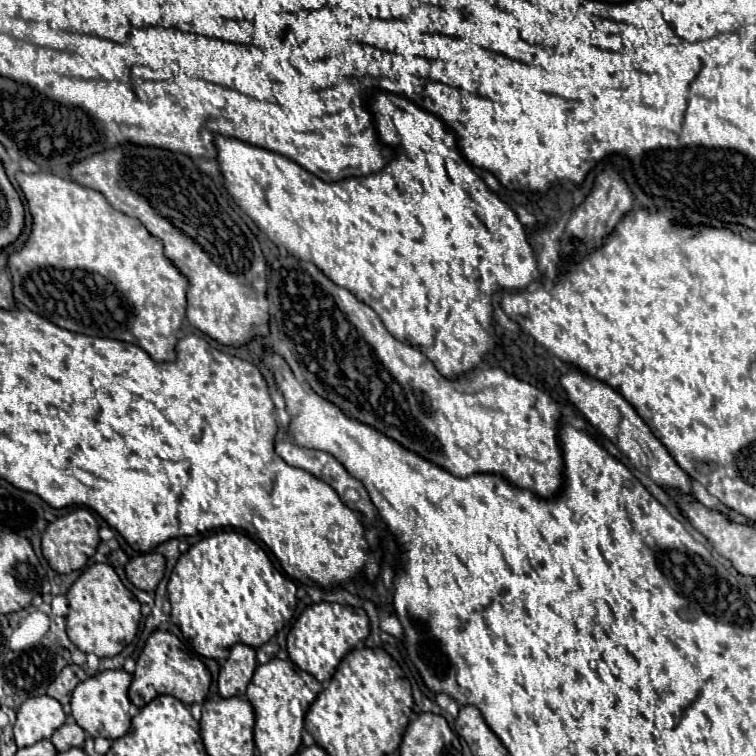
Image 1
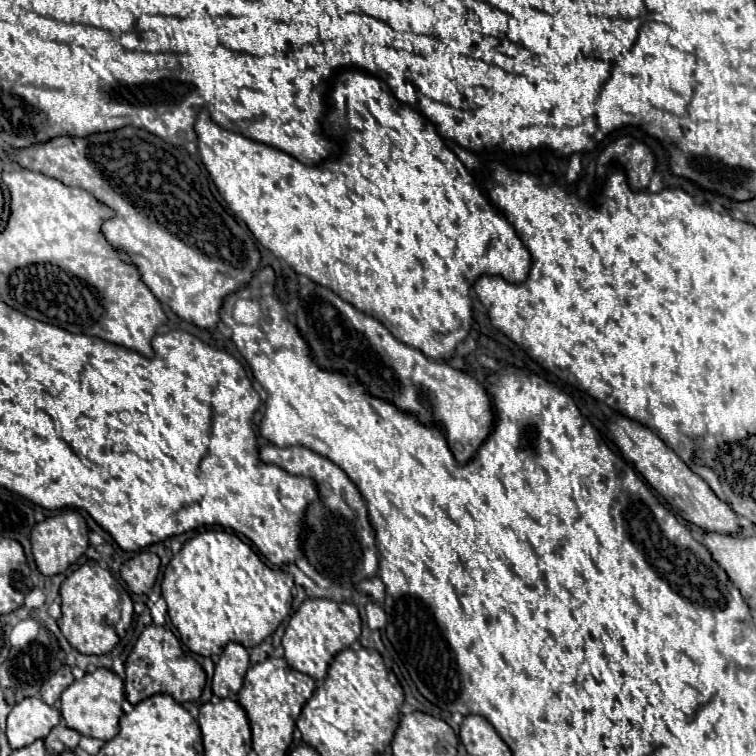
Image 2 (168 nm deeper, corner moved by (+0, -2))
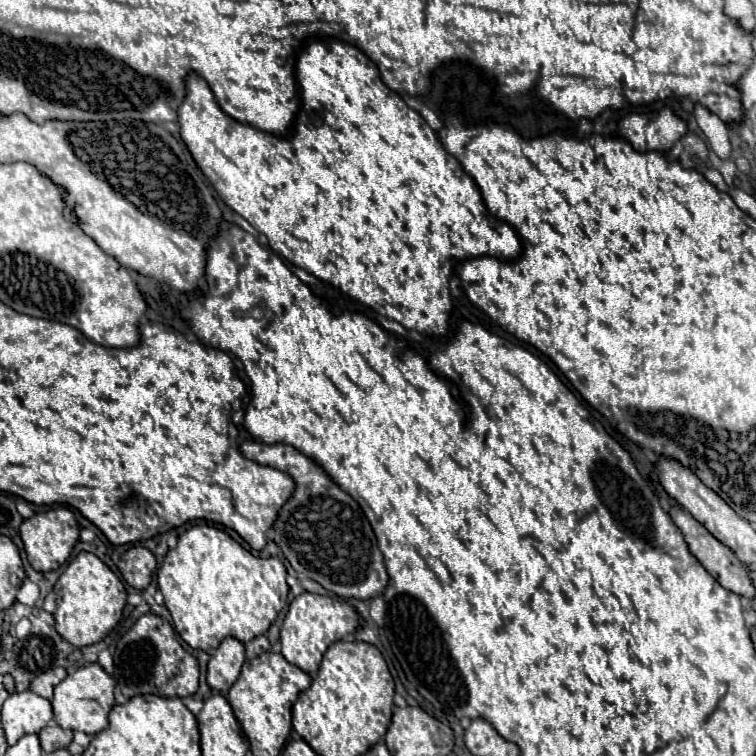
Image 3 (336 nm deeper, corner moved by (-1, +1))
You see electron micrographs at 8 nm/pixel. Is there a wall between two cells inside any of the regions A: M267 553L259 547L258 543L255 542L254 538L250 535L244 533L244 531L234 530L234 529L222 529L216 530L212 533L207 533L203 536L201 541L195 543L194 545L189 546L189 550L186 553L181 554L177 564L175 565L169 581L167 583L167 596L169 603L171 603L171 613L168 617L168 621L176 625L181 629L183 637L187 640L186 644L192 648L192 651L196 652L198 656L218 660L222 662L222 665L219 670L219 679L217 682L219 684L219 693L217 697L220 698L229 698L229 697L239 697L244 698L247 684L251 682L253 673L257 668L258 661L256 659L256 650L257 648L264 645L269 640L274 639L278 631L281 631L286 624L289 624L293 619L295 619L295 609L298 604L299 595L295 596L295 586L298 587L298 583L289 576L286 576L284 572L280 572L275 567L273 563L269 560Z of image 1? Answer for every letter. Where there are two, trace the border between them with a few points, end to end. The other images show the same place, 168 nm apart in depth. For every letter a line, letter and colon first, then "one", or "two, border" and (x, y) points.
A: two, border (255, 650), (248, 644), (237, 642), (228, 651), (226, 658), (221, 661)

